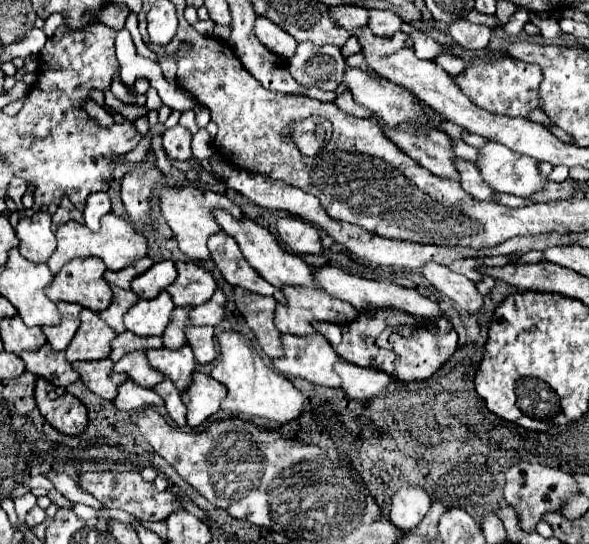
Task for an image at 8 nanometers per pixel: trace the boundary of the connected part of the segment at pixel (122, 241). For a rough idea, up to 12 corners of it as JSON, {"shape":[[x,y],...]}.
{"shape":[[112,212],[98,232],[58,228],[48,260],[54,274],[72,258],[98,256],[120,270],[146,256],[144,236]]}

